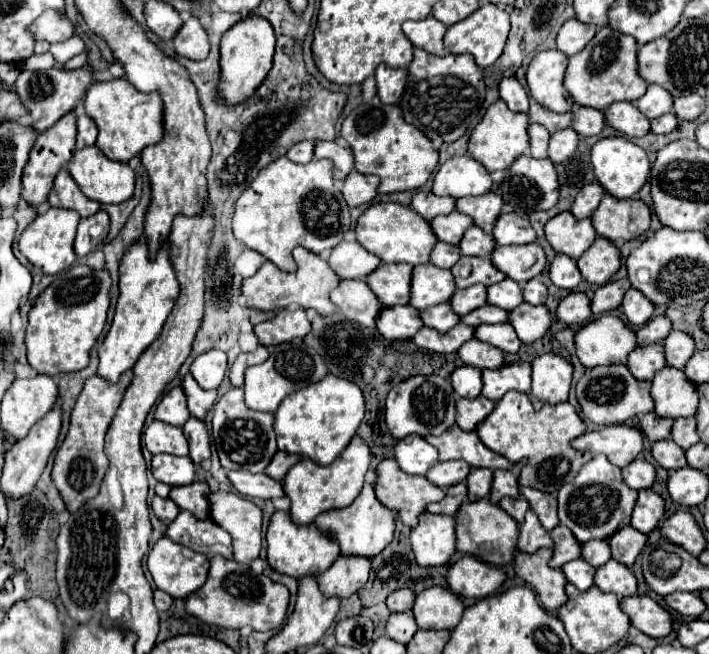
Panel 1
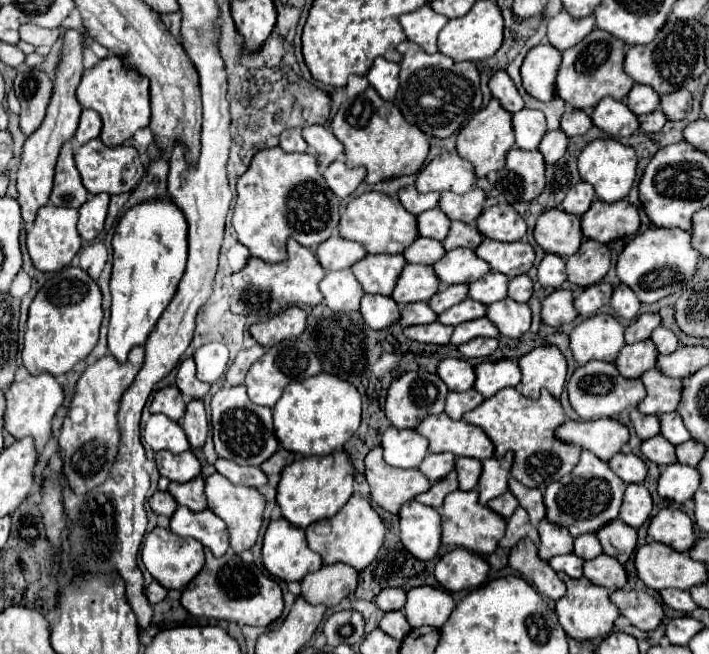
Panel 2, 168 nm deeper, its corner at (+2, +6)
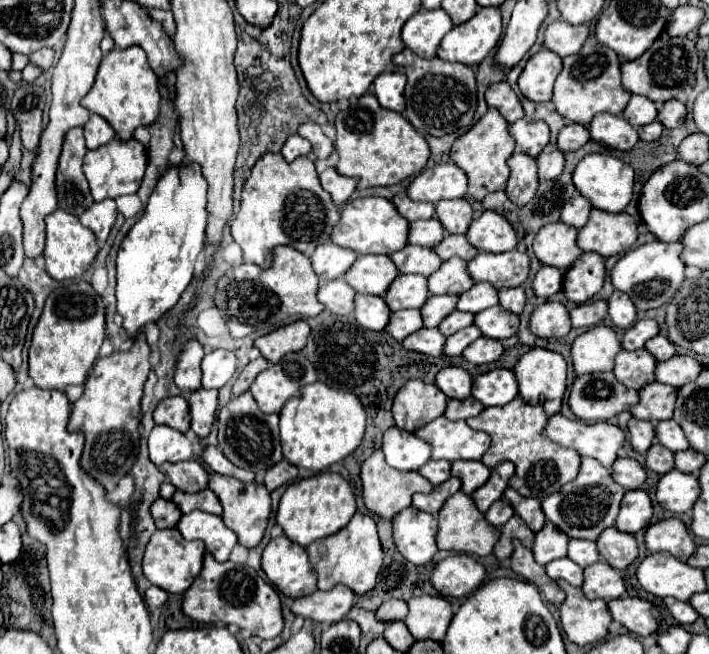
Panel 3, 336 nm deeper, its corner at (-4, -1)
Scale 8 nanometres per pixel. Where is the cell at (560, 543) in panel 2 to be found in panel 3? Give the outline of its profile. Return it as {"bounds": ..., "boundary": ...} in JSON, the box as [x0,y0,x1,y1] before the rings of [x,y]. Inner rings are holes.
{"bounds":[532,522,568,566],"boundary":[[[546,522],[544,528],[536,532],[532,554],[538,564],[546,566],[556,558],[566,556],[566,550],[568,550],[568,536],[564,536],[564,532],[560,532],[552,522]]]}

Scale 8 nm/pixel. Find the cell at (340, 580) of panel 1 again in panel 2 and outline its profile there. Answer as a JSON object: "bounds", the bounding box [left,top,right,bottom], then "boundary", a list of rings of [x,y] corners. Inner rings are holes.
{"bounds":[302,565,358,607],"boundary":[[[324,565],[302,579],[302,597],[314,605],[322,603],[326,607],[334,607],[354,593],[356,583],[358,571],[350,569],[350,565]]]}

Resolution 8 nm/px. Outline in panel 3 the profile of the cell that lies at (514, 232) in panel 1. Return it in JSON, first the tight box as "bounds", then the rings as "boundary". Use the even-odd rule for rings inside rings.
{"bounds":[466,210,516,252],"boundary":[[[490,210],[472,220],[466,240],[480,252],[508,252],[516,248],[516,232],[512,224],[504,216]]]}

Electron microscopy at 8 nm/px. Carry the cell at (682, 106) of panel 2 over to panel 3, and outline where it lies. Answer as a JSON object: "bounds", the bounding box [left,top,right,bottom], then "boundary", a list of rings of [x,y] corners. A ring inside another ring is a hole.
{"bounds":[656,100,686,128],"boundary":[[[668,100],[668,104],[662,104],[658,110],[656,118],[664,128],[678,128],[686,118],[686,106],[678,100]]]}

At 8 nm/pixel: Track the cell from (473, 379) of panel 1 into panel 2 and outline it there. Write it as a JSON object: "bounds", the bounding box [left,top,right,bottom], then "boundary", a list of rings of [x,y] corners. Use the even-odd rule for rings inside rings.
{"bounds":[438,357,476,391],"boundary":[[[456,357],[440,361],[438,375],[448,385],[450,391],[468,391],[476,381],[474,367],[466,359],[456,359]]]}

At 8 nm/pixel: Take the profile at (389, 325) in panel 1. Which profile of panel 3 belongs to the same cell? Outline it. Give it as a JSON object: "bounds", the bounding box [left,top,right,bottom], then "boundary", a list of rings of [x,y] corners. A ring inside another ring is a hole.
{"bounds":[354,296,390,330],"boundary":[[[360,296],[354,298],[354,316],[358,324],[366,330],[384,330],[390,318],[390,310],[380,296]]]}

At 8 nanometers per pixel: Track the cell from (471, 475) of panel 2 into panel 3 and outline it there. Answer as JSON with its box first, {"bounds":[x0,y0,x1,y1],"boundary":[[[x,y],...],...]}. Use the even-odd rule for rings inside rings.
{"bounds":[452,460,490,494],"boundary":[[[456,460],[456,462],[452,462],[452,476],[458,476],[462,480],[462,492],[464,494],[472,494],[488,480],[490,470],[482,462]]]}

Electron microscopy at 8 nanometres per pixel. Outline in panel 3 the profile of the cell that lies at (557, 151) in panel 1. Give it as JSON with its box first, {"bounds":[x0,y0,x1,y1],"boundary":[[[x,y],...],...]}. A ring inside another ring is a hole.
{"bounds":[538,150,564,180],"boundary":[[[544,150],[538,158],[538,178],[540,180],[556,180],[564,168],[564,154],[558,150]]]}

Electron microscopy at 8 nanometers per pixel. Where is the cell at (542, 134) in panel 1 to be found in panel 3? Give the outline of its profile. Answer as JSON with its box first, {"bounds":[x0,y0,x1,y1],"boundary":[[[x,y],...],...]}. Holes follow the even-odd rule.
{"bounds":[510,118,550,158],"boundary":[[[520,118],[518,122],[510,124],[510,134],[522,152],[536,158],[546,148],[550,130],[548,130],[548,124],[542,120]]]}

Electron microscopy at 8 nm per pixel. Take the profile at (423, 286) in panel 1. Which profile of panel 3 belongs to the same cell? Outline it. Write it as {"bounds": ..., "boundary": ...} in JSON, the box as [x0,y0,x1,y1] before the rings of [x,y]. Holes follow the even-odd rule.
{"bounds":[384,274,428,312],"boundary":[[[412,274],[398,276],[384,294],[384,302],[392,312],[404,308],[420,308],[426,302],[426,298],[428,298],[426,278]]]}

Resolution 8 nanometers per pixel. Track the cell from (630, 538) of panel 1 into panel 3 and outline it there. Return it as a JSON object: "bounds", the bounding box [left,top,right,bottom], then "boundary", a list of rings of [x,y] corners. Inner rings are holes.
{"bounds":[596,526,638,570],"boundary":[[[614,526],[606,528],[600,534],[600,540],[596,540],[596,546],[598,546],[600,558],[606,560],[616,570],[624,570],[638,556],[638,546],[636,546],[634,536],[624,534],[616,530]]]}

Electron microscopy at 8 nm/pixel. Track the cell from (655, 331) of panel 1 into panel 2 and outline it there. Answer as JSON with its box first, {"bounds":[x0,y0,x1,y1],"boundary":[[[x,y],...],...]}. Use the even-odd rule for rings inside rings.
{"bounds":[626,313,660,343],"boundary":[[[658,313],[640,315],[632,325],[626,327],[626,343],[636,343],[636,341],[648,339],[658,325],[660,325],[660,315]]]}

